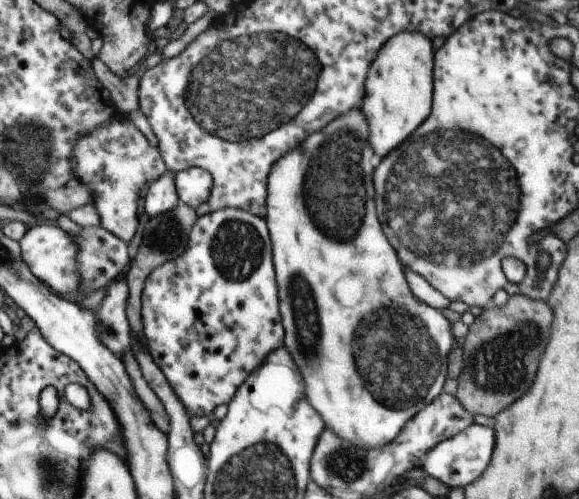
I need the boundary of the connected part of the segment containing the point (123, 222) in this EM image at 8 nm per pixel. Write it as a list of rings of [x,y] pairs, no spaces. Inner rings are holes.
[[[116,115],[107,127],[99,127],[96,131],[79,139],[73,153],[72,166],[75,170],[76,182],[85,184],[91,190],[92,204],[100,215],[101,225],[106,227],[108,232],[115,233],[120,240],[128,245],[134,238],[134,234],[138,232],[140,188],[146,182],[153,183],[157,178],[167,174],[167,168],[159,149],[152,147],[144,134],[130,120],[120,122]]]

